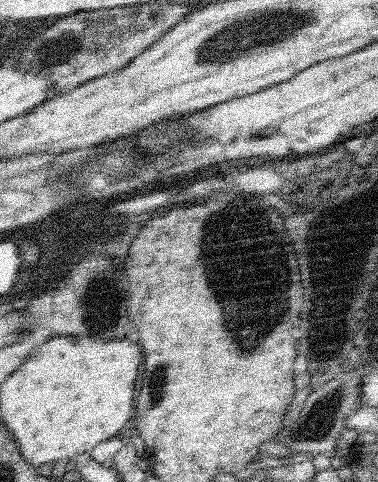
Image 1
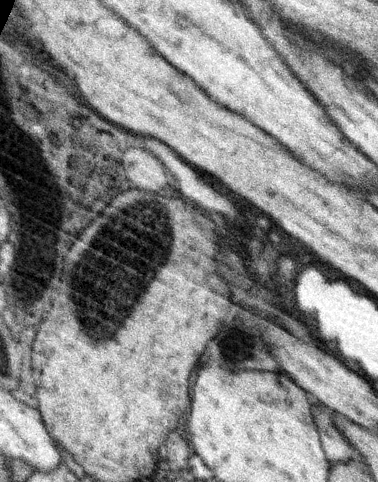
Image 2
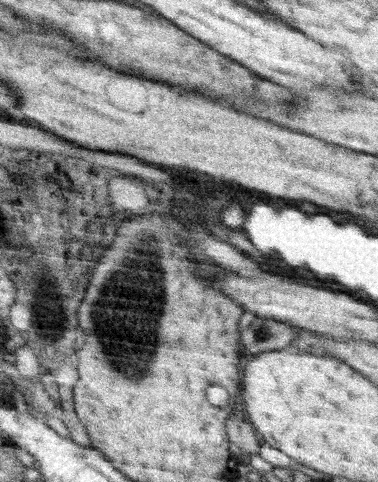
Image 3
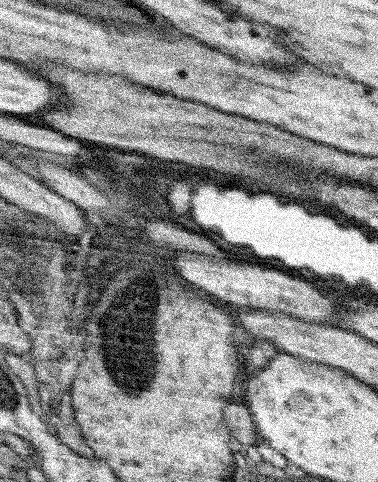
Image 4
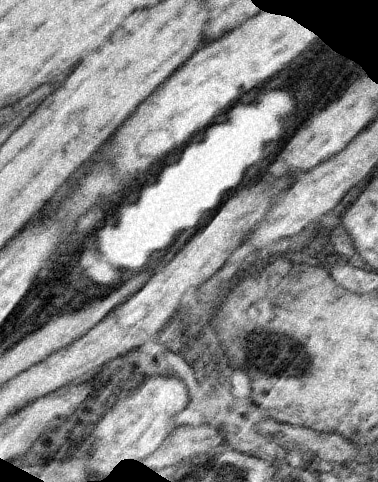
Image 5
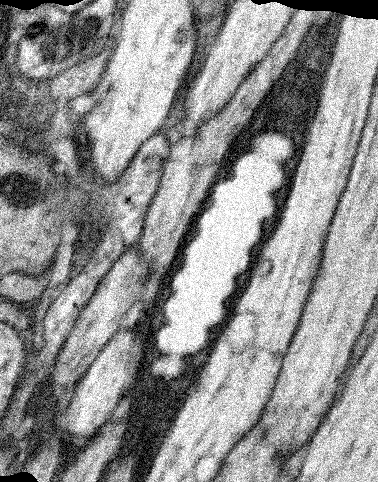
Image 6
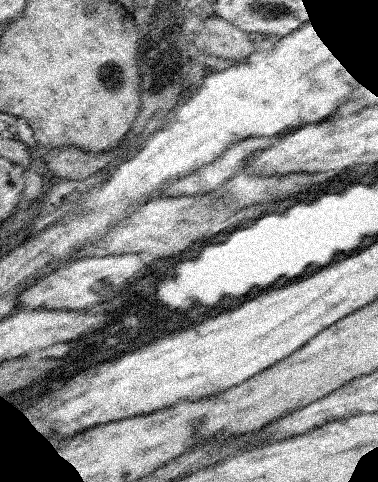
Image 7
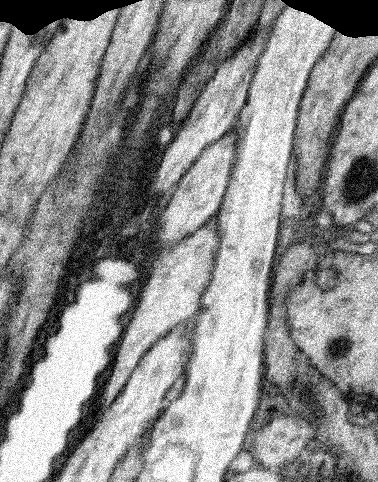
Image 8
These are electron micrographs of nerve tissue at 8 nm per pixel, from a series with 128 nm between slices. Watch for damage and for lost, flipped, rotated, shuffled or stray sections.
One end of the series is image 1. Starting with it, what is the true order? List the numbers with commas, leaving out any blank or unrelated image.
1, 2, 3, 4, 5, 6, 7, 8

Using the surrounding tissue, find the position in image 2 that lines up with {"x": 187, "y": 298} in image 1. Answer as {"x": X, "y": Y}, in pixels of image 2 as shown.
{"x": 171, "y": 295}

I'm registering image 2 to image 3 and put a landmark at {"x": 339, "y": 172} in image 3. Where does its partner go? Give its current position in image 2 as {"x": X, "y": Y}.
{"x": 353, "y": 225}

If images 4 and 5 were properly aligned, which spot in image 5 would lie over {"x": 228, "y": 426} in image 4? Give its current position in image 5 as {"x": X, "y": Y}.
{"x": 371, "y": 293}

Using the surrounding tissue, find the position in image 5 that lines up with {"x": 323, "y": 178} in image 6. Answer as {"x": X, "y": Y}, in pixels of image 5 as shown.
{"x": 18, "y": 254}

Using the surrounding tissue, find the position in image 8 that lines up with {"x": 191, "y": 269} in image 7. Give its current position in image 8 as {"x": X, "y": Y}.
{"x": 143, "y": 249}

